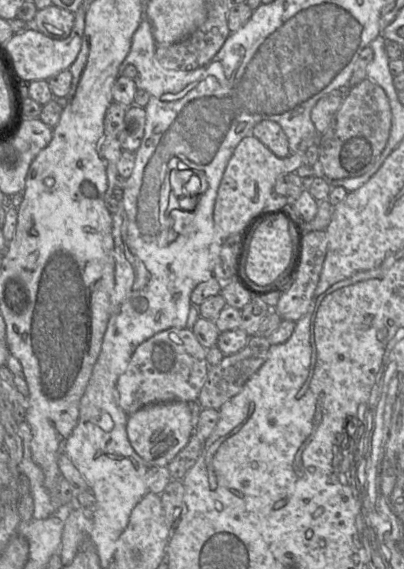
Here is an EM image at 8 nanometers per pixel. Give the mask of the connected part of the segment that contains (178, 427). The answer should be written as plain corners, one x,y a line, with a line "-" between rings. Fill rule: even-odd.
184,401
155,403
146,405
128,416
126,431
129,442
149,466
167,466
187,445
194,431
192,404
198,403

